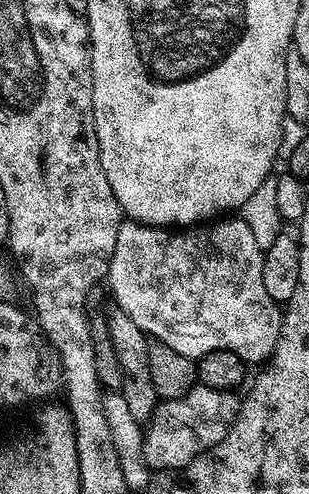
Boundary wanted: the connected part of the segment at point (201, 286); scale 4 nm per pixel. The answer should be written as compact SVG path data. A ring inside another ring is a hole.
M226 215L221 219L215 219L193 227L142 225L138 221L123 220L122 226L116 231L116 251L112 251L110 272L108 274L110 293L114 296L113 304L122 309L124 315L128 315L128 319L132 319L132 323L136 323L136 327L140 327L140 331L145 333L147 338L164 342L168 347L172 347L172 351L176 351L180 355L188 355L197 359L208 355L212 351L223 349L240 355L240 359L251 366L261 366L269 361L270 356L274 354L274 348L282 334L283 315L279 302L274 301L272 295L268 295L268 291L264 288L263 252L260 243L256 243L256 238L253 237L252 231L248 228L248 223L244 223L241 216L238 215Z

